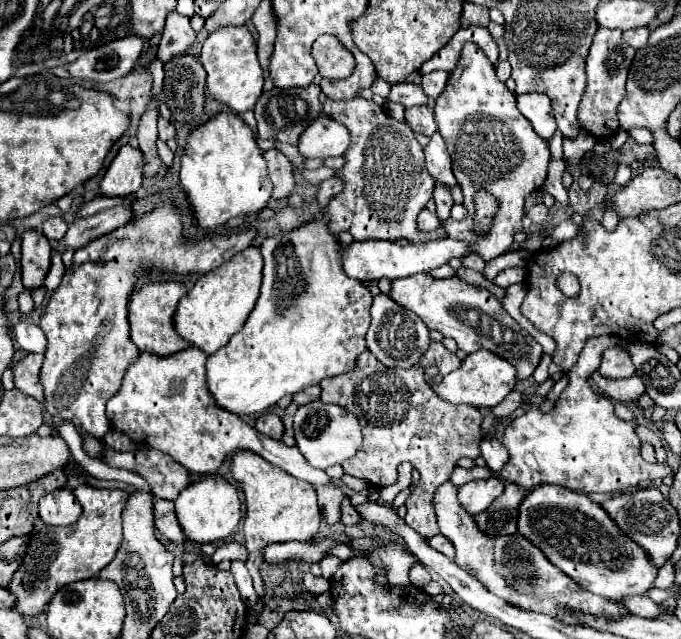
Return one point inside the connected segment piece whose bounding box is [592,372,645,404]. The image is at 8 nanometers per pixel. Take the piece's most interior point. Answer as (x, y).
(628, 390)

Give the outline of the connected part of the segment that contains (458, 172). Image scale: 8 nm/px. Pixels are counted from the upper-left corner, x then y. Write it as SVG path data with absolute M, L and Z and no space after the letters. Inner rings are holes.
M468 42L464 46L460 62L450 72L448 86L434 102L434 112L438 132L442 134L452 156L454 176L464 192L464 208L468 210L468 216L464 220L448 220L444 224L444 230L448 238L468 242L468 246L472 246L472 252L488 262L504 254L514 240L514 232L522 230L524 200L532 192L542 188L548 176L548 142L540 138L532 130L532 126L528 126L528 120L516 108L514 94L506 88L504 82L498 80L494 66L488 62L486 54L478 50L474 42ZM478 190L488 190L498 200L502 200L502 208L498 210L494 226L486 240L478 240L472 232L472 196Z

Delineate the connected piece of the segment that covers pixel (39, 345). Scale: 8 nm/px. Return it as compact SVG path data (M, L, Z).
M18 322L14 326L14 340L26 352L44 352L46 350L46 336L40 326L32 322Z

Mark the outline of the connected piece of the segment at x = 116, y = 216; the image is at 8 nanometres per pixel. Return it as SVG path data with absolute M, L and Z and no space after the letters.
M118 206L112 210L104 210L104 212L98 212L94 216L88 216L88 218L76 218L68 226L66 236L56 244L56 252L64 254L68 248L70 250L84 248L92 240L124 226L130 218L130 212L132 212L132 208L120 208Z

